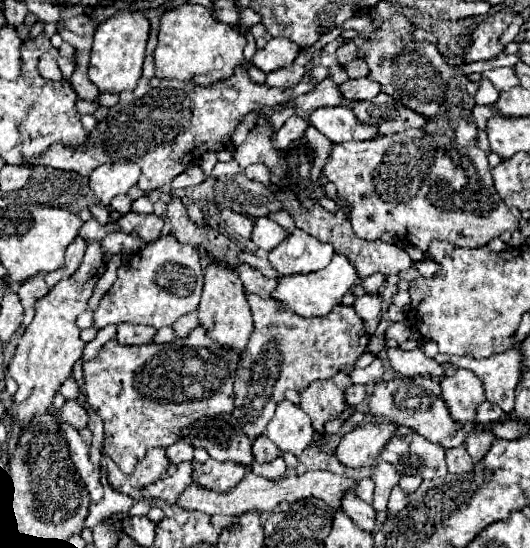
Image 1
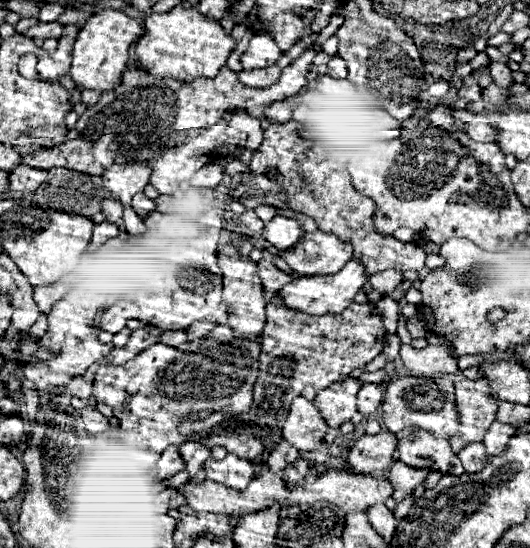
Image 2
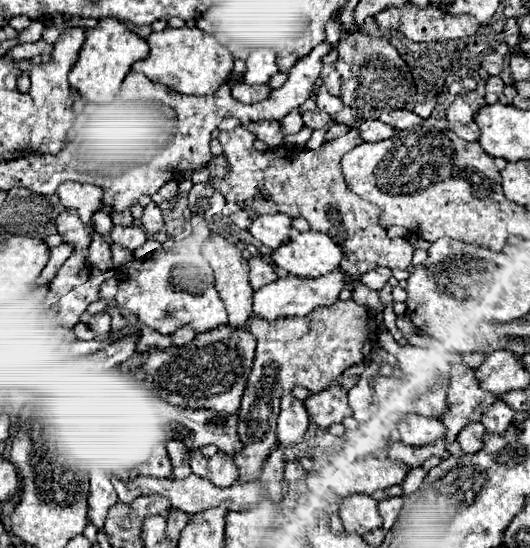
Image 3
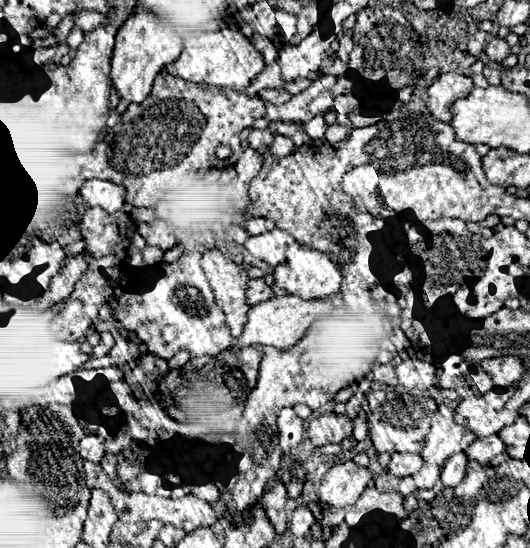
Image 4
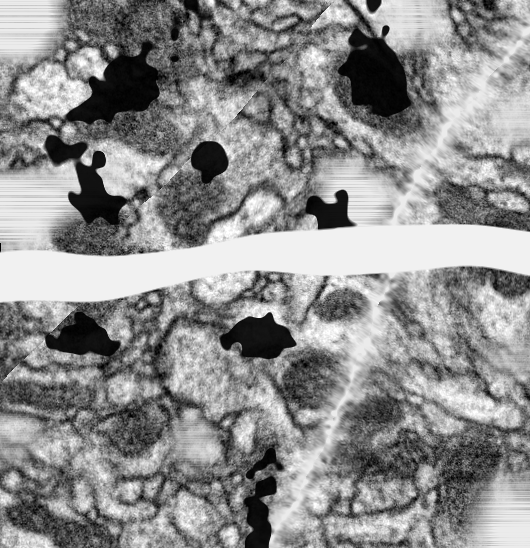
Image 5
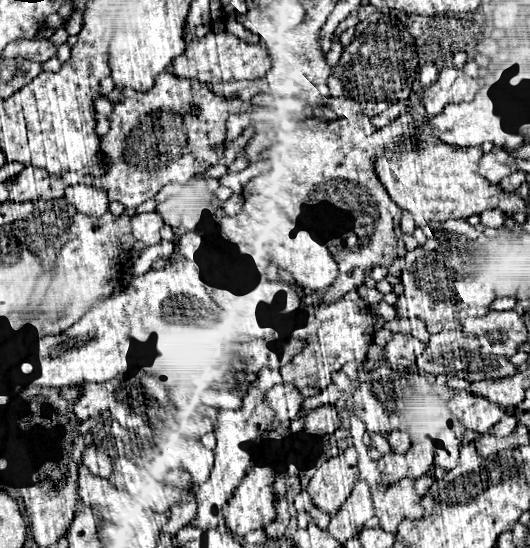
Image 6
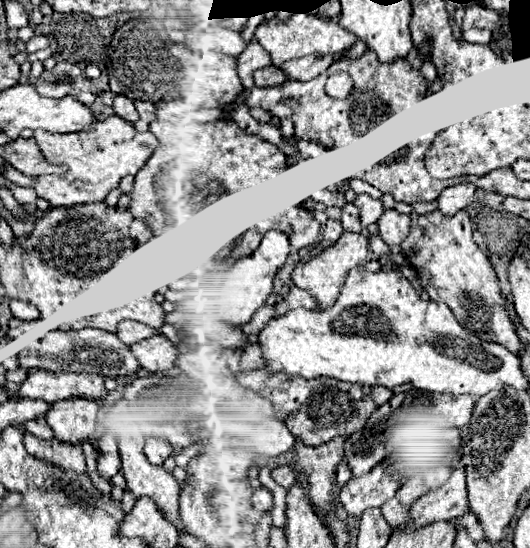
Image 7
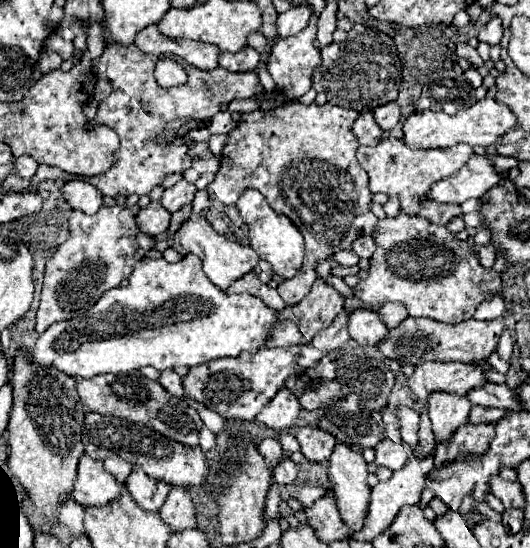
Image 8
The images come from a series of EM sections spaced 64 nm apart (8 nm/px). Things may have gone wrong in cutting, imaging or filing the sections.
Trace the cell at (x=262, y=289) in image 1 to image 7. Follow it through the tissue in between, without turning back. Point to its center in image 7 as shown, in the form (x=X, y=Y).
(x=298, y=298)

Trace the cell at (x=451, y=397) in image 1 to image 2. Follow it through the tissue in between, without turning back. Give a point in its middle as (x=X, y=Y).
(x=477, y=411)

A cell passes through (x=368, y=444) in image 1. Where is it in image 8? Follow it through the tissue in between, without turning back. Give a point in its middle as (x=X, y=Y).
(x=324, y=517)

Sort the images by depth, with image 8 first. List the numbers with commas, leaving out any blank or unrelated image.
8, 7, 6, 5, 4, 3, 2, 1

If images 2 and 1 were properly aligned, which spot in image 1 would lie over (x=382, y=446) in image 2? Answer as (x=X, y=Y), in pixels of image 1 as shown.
(x=364, y=447)

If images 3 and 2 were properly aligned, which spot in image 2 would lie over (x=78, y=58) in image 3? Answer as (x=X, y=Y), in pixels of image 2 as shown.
(x=81, y=42)

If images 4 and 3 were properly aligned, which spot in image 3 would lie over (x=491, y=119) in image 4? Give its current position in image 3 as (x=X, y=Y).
(x=508, y=135)

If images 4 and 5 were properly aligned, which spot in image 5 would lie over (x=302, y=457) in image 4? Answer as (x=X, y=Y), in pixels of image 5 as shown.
(x=229, y=473)

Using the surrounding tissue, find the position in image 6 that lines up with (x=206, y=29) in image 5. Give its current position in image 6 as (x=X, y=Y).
(x=336, y=51)

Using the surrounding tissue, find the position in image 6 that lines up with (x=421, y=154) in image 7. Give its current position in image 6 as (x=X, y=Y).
(x=118, y=153)

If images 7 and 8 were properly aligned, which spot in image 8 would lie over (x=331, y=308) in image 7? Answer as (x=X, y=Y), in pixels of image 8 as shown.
(x=218, y=295)

